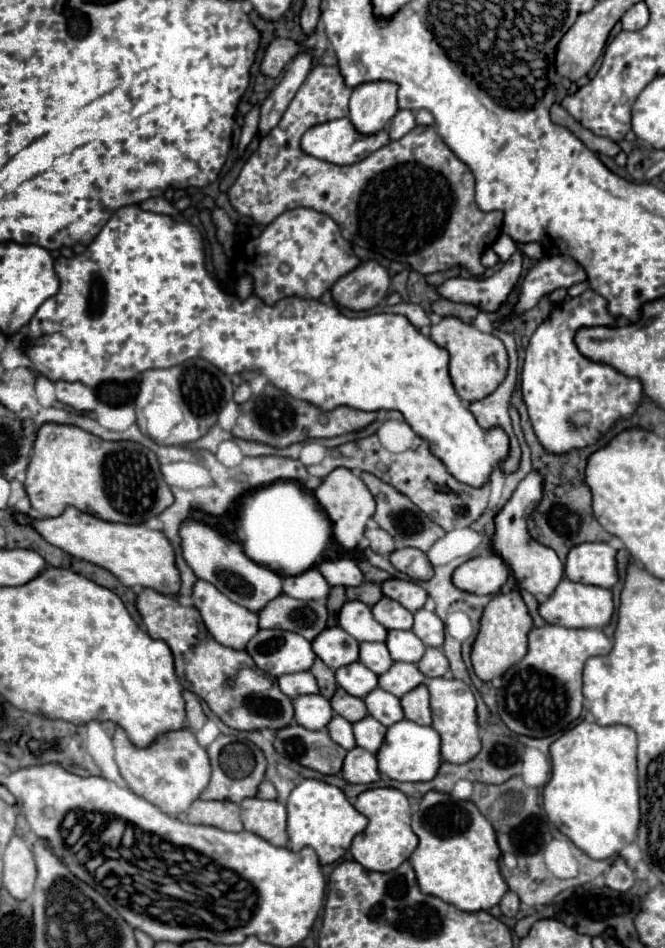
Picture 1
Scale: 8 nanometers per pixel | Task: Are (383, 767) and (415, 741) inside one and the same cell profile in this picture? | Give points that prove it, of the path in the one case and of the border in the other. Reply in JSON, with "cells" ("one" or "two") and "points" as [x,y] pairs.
{"cells":"one","points":[[403,748]]}

